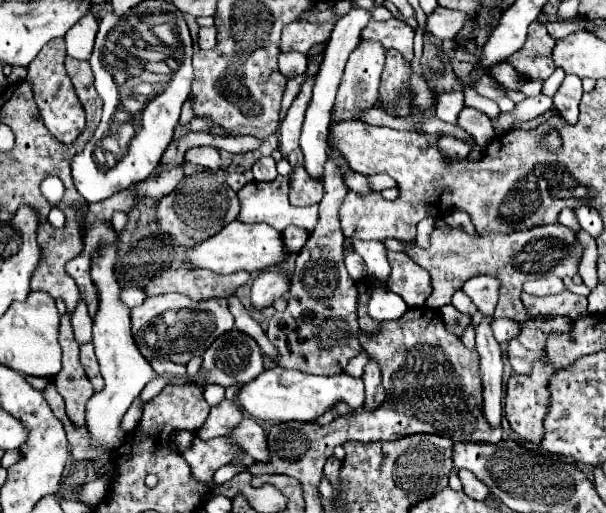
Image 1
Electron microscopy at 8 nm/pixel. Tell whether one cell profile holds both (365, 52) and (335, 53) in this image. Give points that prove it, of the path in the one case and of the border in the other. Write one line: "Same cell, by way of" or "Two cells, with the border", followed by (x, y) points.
Two cells, with the border (331, 124), (332, 109), (345, 71), (346, 61), (348, 60), (350, 53), (357, 47), (357, 44), (360, 44), (361, 39)

